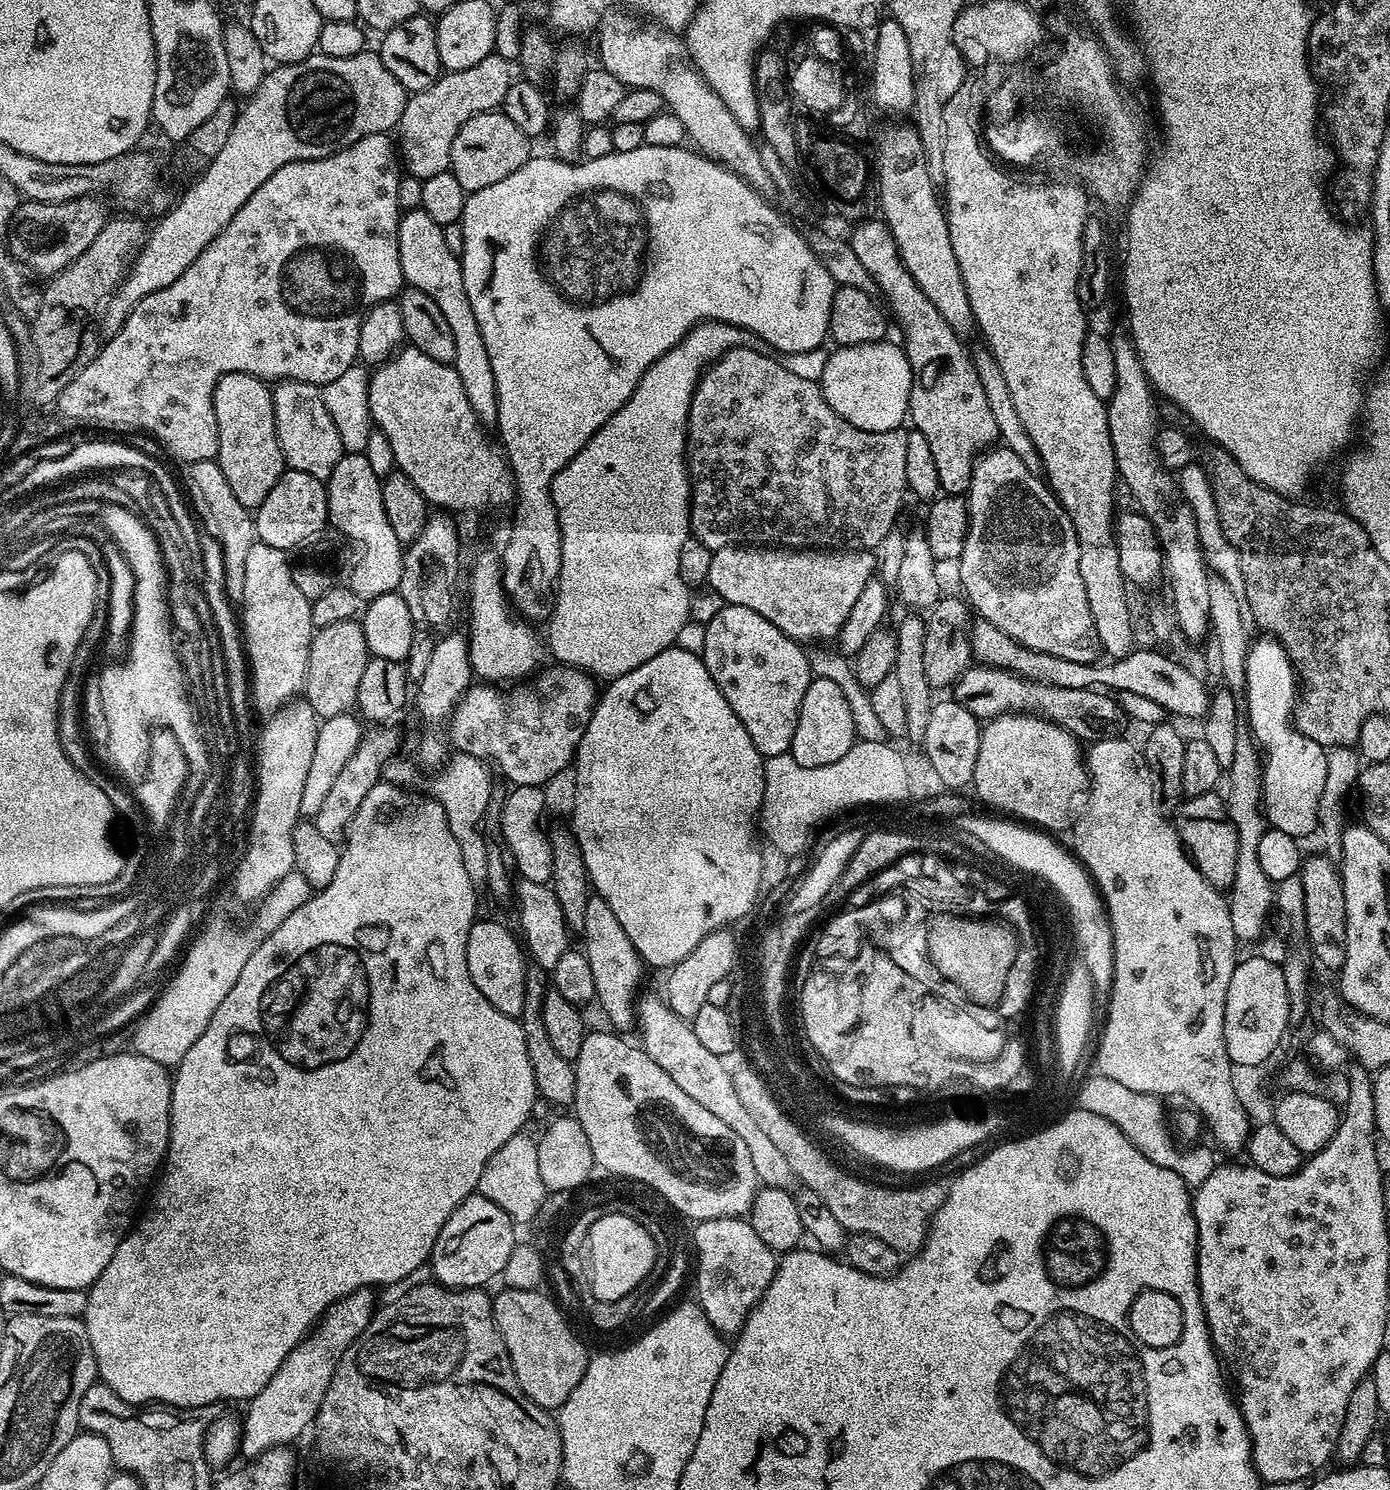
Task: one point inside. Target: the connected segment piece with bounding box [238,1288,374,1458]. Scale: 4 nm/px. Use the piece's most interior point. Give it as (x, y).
(288, 1404)

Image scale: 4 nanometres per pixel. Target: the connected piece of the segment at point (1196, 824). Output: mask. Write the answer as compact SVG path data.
M1215 791L1190 796L1180 801L1174 813L1174 827L1196 869L1210 886L1228 890L1234 882L1238 855L1238 834L1233 817L1229 815L1225 797Z

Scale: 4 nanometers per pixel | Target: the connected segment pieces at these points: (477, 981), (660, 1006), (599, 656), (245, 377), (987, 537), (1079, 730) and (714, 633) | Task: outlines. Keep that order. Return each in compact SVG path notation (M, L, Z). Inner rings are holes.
M477 919L466 942L466 966L470 966L474 986L486 994L486 1002L502 1010L502 1014L519 1018L526 1002L526 974L530 964L517 933L513 929L512 932L496 920Z
M641 995L636 1001L636 1015L640 1036L644 1039L644 1051L654 1058L654 1062L658 1062L658 1066L662 1066L662 1070L666 1070L666 1074L670 1074L670 1078L674 1078L674 1082L678 1082L678 1086L682 1086L682 1090L686 1090L686 1094L690 1094L690 1098L694 1098L694 1102L699 1102L704 1109L710 1110L710 1114L726 1122L726 1126L730 1126L730 1130L734 1130L734 1134L746 1142L757 1181L765 1188L791 1189L797 1183L797 1178L794 1170L790 1170L790 1162L786 1162L782 1150L778 1150L778 1146L774 1146L770 1137L759 1128L758 1122L754 1122L750 1110L742 1106L738 1090L734 1090L732 1073L722 1066L721 1057L710 1054L710 1050L702 1047L691 1023L668 1008L660 996Z
M720 320L695 324L666 355L648 367L634 394L552 479L552 505L558 514L562 546L560 573L547 621L546 648L552 651L553 661L581 668L596 678L615 678L642 666L642 662L650 662L654 654L679 641L676 639L684 623L690 620L690 589L678 574L678 554L690 538L690 477L686 463L690 402L705 368L749 340L749 333Z
M228 372L212 391L212 405L218 422L218 454L215 461L222 474L226 474L226 482L230 482L230 490L234 490L238 502L242 502L242 506L250 510L255 510L260 507L266 494L274 490L274 482L278 482L280 475L286 471L284 455L276 433L272 388L259 376L251 376L245 372Z
M996 446L985 451L977 459L976 467L973 468L972 477L968 483L966 503L968 505L968 533L958 567L960 567L960 584L964 587L965 592L963 595L966 597L967 603L974 609L975 615L981 620L989 620L994 626L998 626L998 630L1002 630L1002 634L1014 638L1030 650L1054 654L1058 658L1070 658L1070 662L1078 662L1079 664L1093 663L1097 659L1095 656L1096 652L1098 653L1098 645L1094 624L1090 618L1090 604L1086 602L1086 586L1082 586L1080 538L1076 534L1076 525L1072 523L1072 517L1064 511L1052 489L1041 477L1030 474L1017 454L1012 453L1005 446Z
M977 663L975 666L969 666L956 681L954 691L956 701L964 704L966 710L970 710L970 714L974 714L981 722L1009 714L1041 716L1042 719L1072 733L1080 742L1095 742L1101 739L1102 734L1107 733L1104 732L1107 728L1114 727L1122 720L1119 703L1107 691L1090 688L1070 690L1053 684L1024 680L1006 668L991 668L989 664Z
M725 604L718 614L703 629L704 632L704 665L710 670L710 678L722 690L726 702L730 702L730 710L738 714L738 722L750 734L750 742L760 751L761 757L783 756L794 742L794 730L798 726L798 714L802 706L802 698L810 686L813 674L808 665L808 652L797 641L790 639L774 622L766 622L762 614L754 614L754 610L746 610L746 606Z

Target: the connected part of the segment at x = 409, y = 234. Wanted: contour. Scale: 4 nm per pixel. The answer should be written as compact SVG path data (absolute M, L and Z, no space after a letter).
M423 210L405 211L398 226L398 258L402 262L405 285L422 290L422 294L427 294L446 317L446 323L454 334L454 367L458 378L462 378L462 390L466 390L466 398L470 398L474 414L481 424L495 425L498 418L498 398L490 354L486 354L486 342L482 342L482 330L478 330L478 318L474 318L470 298L466 298L460 258L447 248L441 224L434 222L434 218L430 218L430 214Z

